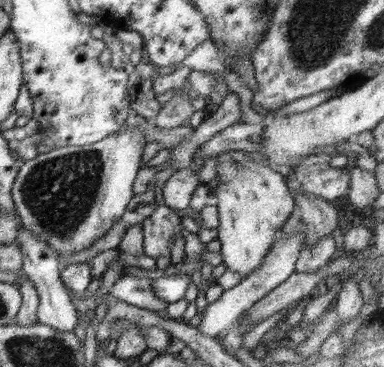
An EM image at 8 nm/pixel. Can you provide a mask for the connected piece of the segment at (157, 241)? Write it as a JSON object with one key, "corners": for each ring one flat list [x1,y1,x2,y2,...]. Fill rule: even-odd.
{"corners":[[157,204,156,210,143,222,143,249,147,256,156,258,157,273,164,272,170,265,170,241,184,227,181,217,166,204]]}

